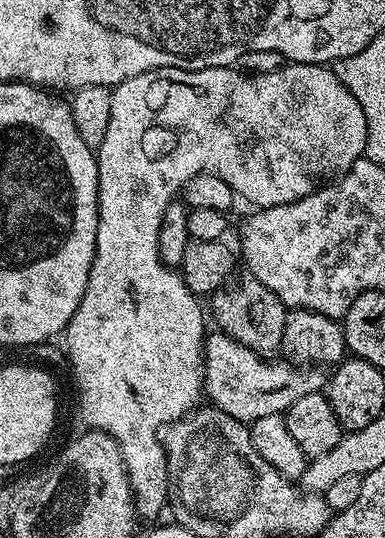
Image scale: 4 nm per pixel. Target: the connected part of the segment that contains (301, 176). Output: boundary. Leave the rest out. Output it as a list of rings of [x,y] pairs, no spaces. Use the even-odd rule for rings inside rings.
[[[288,62],[286,65],[279,68],[278,71],[273,73],[265,73],[264,75],[252,75],[244,73],[234,66],[229,67],[206,67],[200,71],[182,71],[176,67],[156,67],[150,71],[143,71],[137,77],[129,77],[123,83],[119,83],[112,90],[111,93],[111,112],[109,113],[109,129],[105,129],[105,141],[101,141],[101,145],[97,149],[97,158],[99,161],[99,224],[97,225],[97,245],[95,246],[95,256],[91,262],[91,272],[89,273],[89,281],[85,293],[81,297],[81,305],[77,305],[77,313],[73,313],[73,317],[69,321],[65,332],[65,340],[67,339],[67,355],[71,358],[71,371],[75,374],[75,387],[79,390],[79,407],[83,410],[83,419],[87,422],[88,428],[104,431],[109,437],[113,437],[117,441],[117,445],[123,454],[123,464],[127,467],[127,477],[131,481],[131,490],[134,494],[136,504],[141,505],[141,515],[151,521],[158,520],[159,510],[162,507],[168,506],[167,502],[167,454],[163,452],[163,441],[161,438],[161,429],[166,428],[168,425],[175,422],[176,419],[181,418],[187,414],[188,411],[194,411],[201,403],[201,392],[203,391],[203,348],[205,346],[205,330],[203,331],[203,315],[205,319],[205,307],[203,307],[200,300],[197,298],[190,289],[184,285],[182,274],[178,270],[172,269],[164,263],[161,256],[159,256],[159,230],[163,224],[165,217],[165,209],[169,204],[182,192],[185,184],[189,182],[195,175],[202,175],[204,173],[209,175],[216,175],[221,177],[221,181],[225,181],[237,193],[241,193],[252,203],[252,208],[262,209],[265,207],[276,207],[277,205],[285,205],[292,203],[298,199],[303,199],[307,195],[318,191],[320,187],[324,186],[328,181],[334,180],[336,177],[341,176],[351,168],[351,166],[364,158],[367,150],[367,126],[365,125],[365,113],[361,113],[361,105],[357,105],[357,97],[353,97],[353,93],[349,93],[349,89],[345,89],[342,81],[336,77],[334,70],[330,66],[321,63],[292,63]]]

